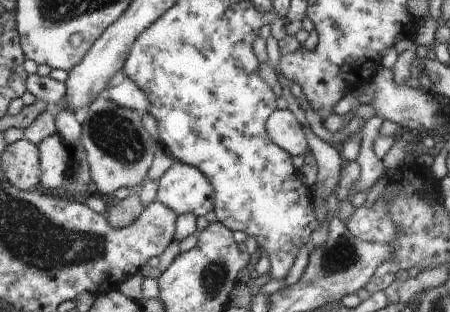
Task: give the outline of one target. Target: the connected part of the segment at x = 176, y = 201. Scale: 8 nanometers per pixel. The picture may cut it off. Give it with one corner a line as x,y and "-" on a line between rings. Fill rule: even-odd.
175,160
161,176
155,200
169,206
176,211
176,214
192,213
197,217
204,217
214,208
213,186
210,179
203,172
200,172
199,168

